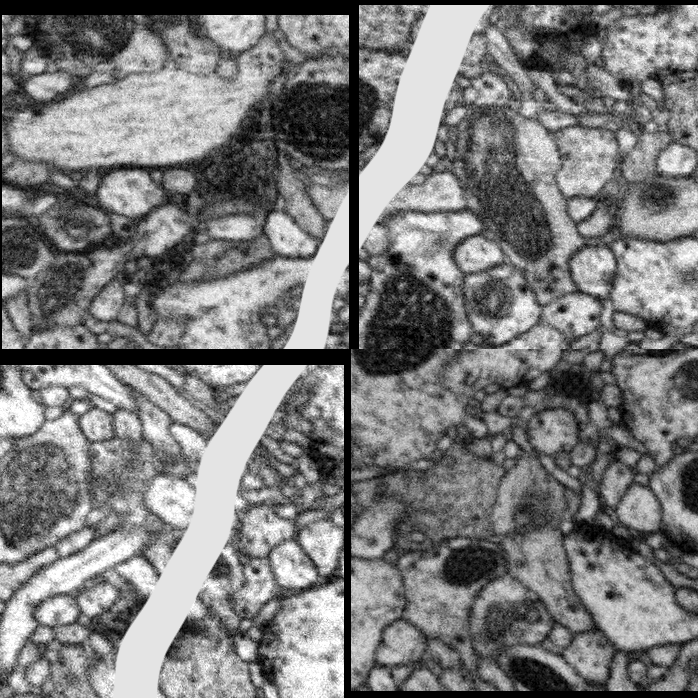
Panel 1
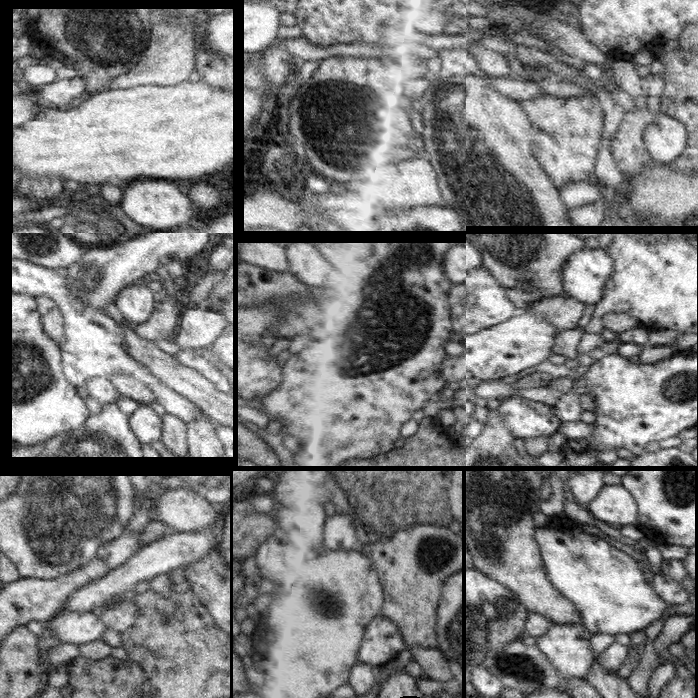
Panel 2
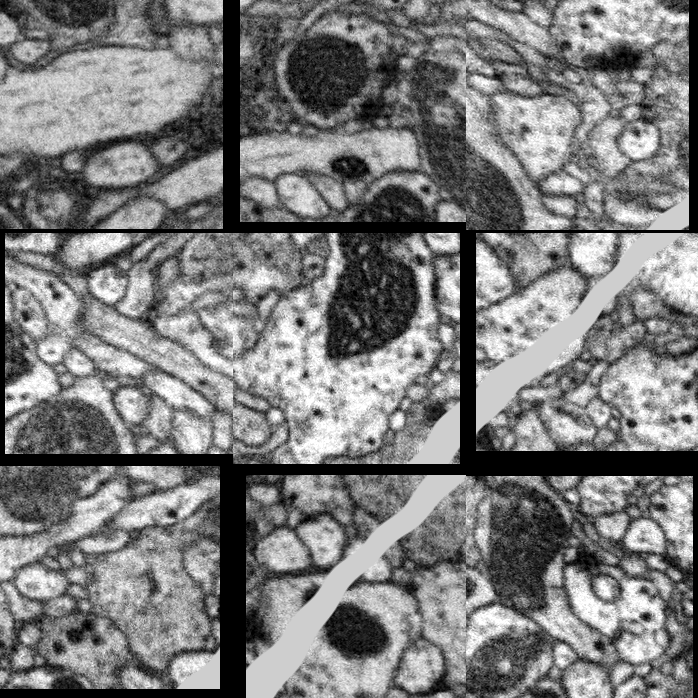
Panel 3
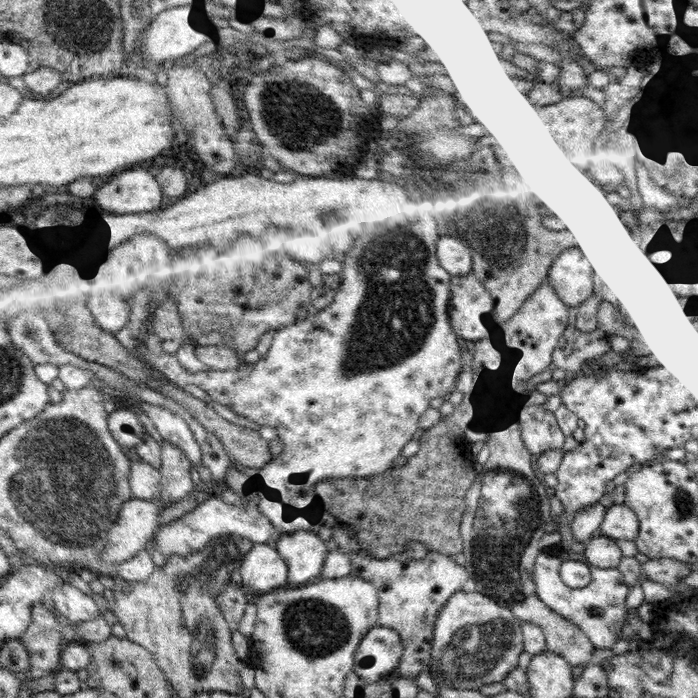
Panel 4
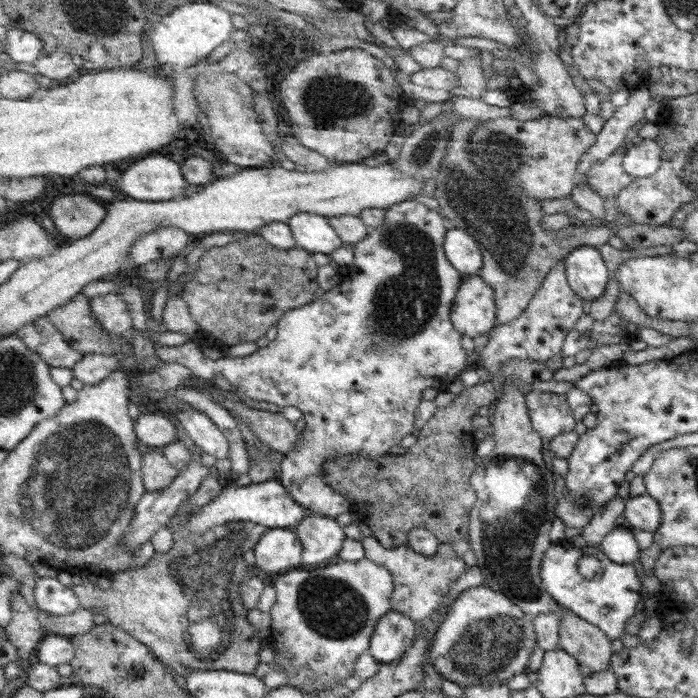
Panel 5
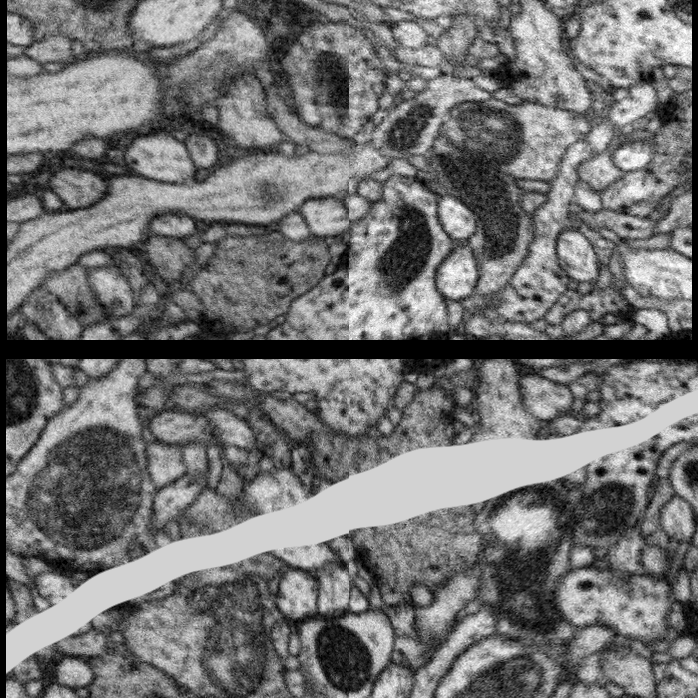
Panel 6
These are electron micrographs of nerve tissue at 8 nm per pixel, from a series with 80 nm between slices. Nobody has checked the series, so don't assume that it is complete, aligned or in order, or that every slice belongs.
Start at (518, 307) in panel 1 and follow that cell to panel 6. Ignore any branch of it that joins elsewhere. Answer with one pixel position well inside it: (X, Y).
(457, 277)

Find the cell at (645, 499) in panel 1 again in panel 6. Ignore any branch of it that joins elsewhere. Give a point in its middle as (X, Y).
(678, 519)

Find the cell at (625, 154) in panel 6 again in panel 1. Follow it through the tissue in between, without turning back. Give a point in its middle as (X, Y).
(677, 160)

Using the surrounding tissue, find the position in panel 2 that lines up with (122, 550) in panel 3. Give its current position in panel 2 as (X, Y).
(149, 593)

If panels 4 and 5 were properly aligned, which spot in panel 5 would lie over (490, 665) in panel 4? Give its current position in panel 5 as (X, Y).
(502, 660)

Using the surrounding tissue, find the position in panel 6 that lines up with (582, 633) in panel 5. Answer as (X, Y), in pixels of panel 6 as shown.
(620, 656)

